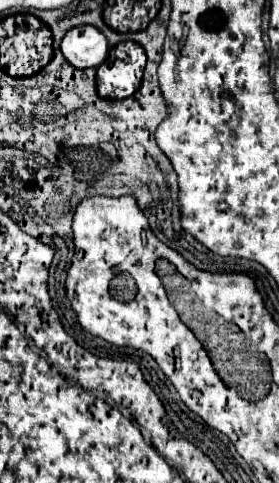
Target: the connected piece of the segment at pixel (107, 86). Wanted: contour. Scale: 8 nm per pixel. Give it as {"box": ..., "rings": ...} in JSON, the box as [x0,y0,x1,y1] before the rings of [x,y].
{"box":[96,42,146,100],"rings":[[[122,42],[114,46],[96,70],[98,96],[106,100],[122,100],[132,96],[142,82],[146,66],[144,50],[136,42]]]}

